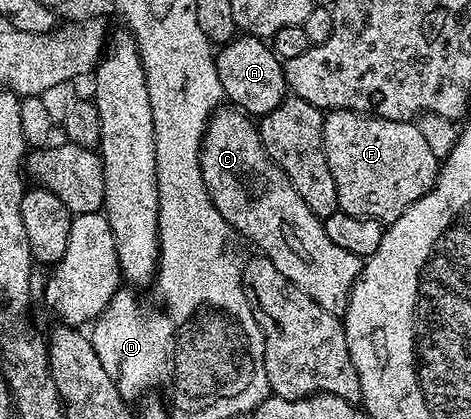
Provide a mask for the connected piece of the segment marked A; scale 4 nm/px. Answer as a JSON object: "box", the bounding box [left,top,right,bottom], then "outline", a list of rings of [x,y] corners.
{"box":[215,33,288,117],"outline":[[[246,33],[236,34],[228,43],[222,44],[215,57],[217,77],[221,77],[224,96],[251,117],[268,115],[281,105],[283,99],[288,98],[283,64],[284,60],[278,59],[264,40],[258,35]]]}

